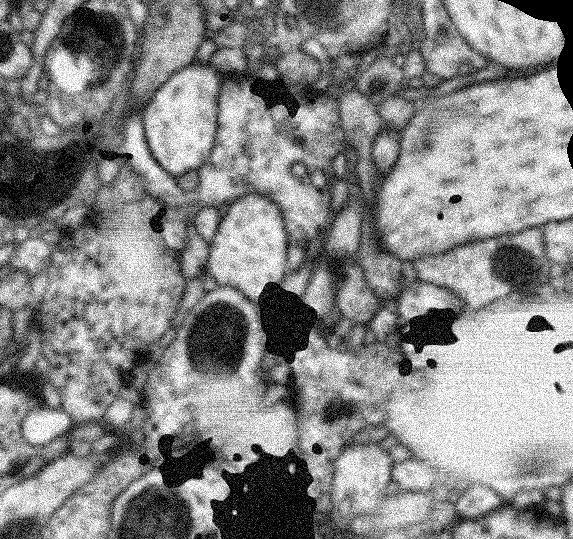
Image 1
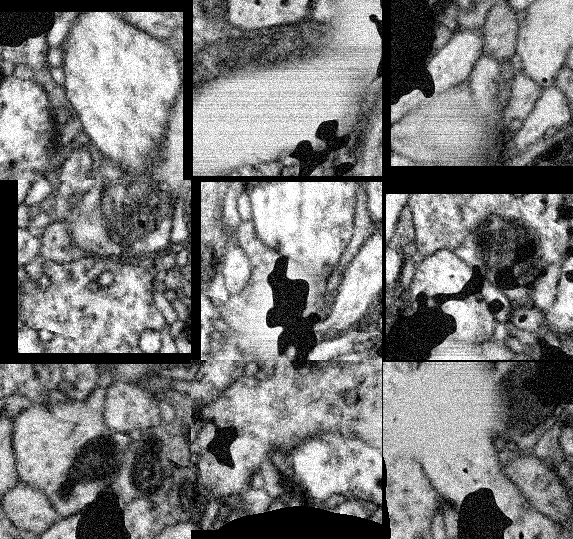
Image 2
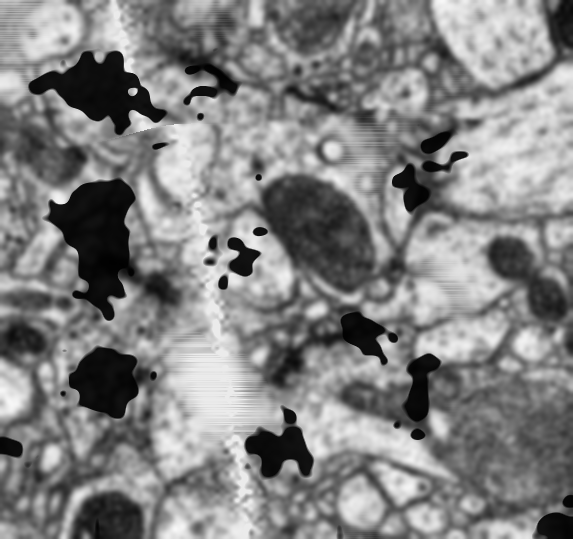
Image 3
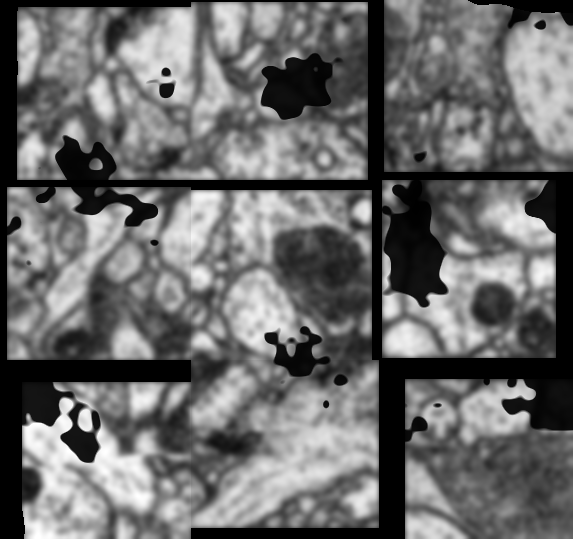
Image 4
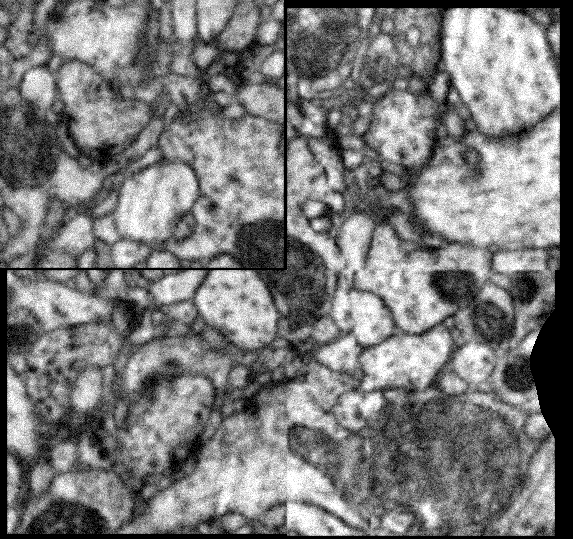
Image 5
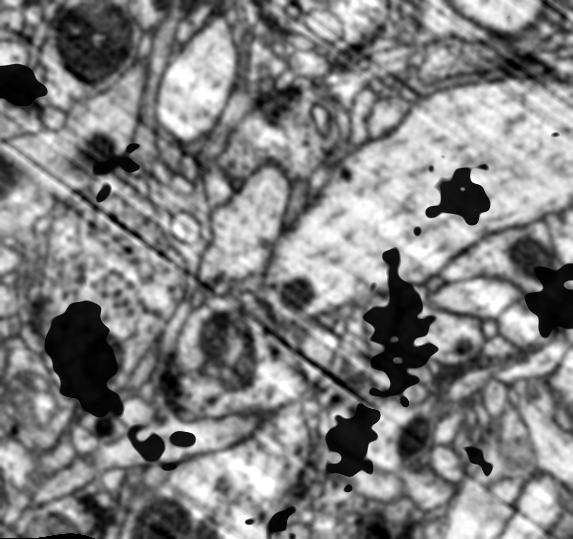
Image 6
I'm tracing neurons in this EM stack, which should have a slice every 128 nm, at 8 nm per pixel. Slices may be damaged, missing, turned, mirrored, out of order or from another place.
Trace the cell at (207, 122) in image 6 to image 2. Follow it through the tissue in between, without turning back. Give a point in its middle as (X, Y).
(558, 22)

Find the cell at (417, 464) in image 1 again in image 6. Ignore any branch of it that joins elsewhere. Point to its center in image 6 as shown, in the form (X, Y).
(448, 466)

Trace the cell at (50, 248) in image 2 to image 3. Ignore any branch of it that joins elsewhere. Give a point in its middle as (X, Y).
(258, 61)

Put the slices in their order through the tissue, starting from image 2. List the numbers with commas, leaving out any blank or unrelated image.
2, 4, 5, 3, 1, 6

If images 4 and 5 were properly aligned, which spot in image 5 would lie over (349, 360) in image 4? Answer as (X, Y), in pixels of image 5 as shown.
(288, 379)

